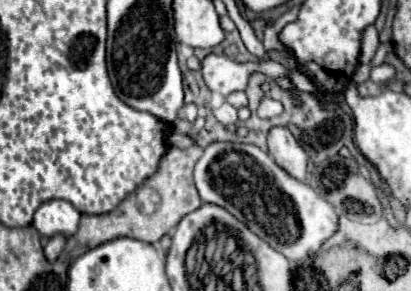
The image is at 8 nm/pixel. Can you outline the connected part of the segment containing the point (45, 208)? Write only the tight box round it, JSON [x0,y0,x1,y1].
[32,198,80,236]

